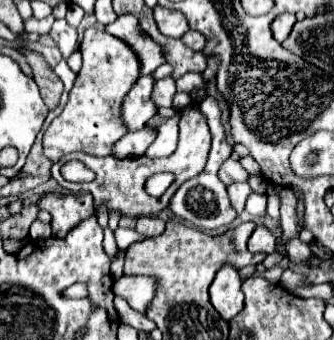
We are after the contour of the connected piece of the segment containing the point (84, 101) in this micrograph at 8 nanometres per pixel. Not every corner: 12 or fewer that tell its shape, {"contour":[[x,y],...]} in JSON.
{"contour":[[85,30],[83,67],[43,135],[53,163],[111,155],[127,133],[119,105],[139,77],[135,53]]}

